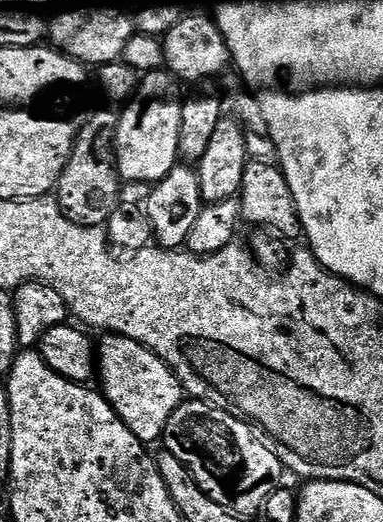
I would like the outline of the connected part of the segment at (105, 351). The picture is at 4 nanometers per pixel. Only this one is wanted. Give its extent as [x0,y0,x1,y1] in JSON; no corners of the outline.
[97,335,185,443]

